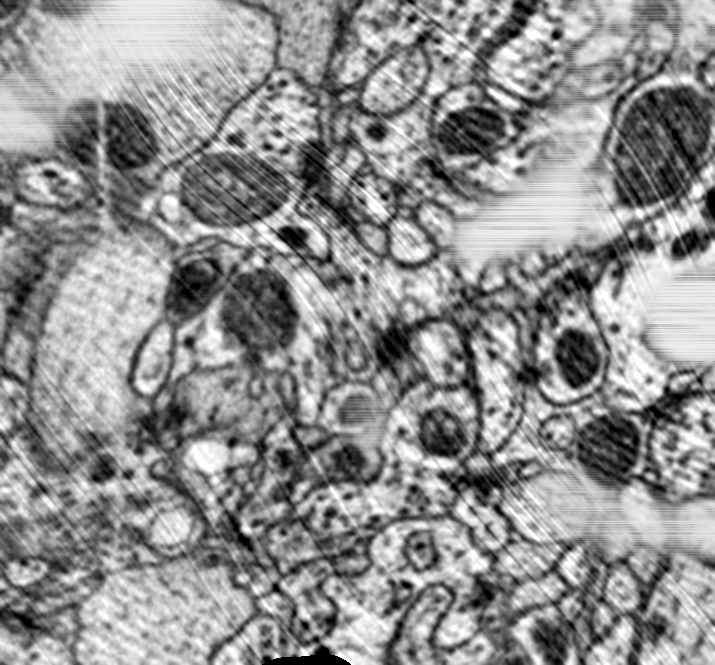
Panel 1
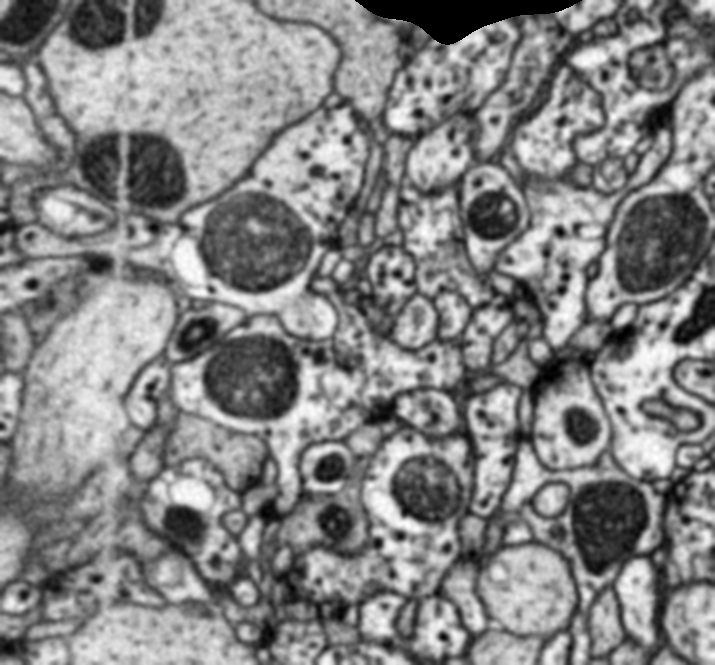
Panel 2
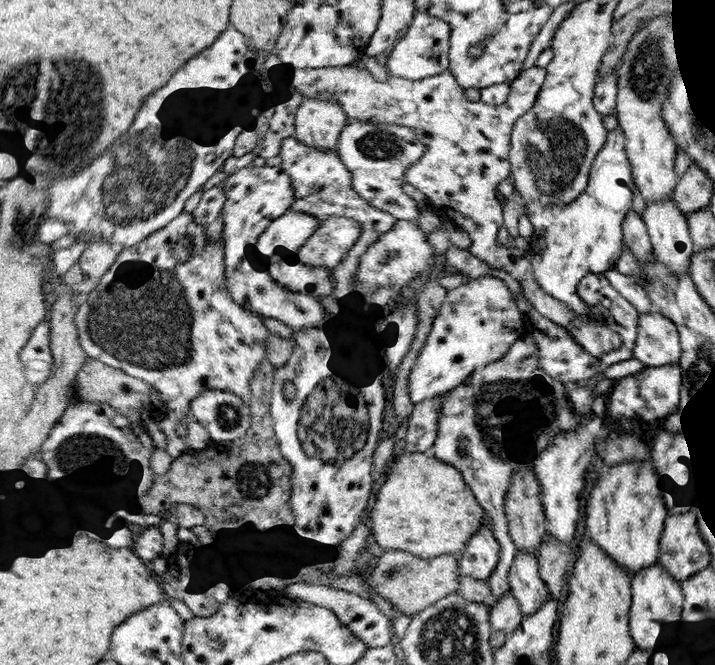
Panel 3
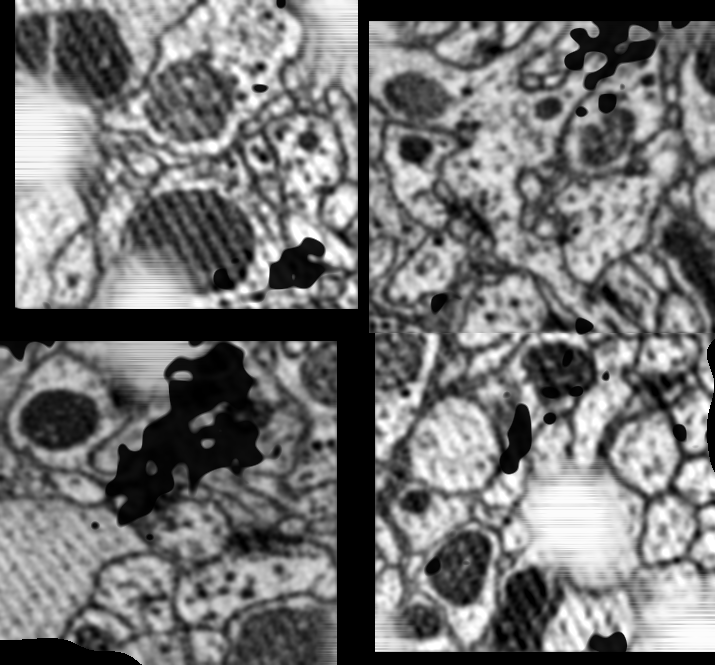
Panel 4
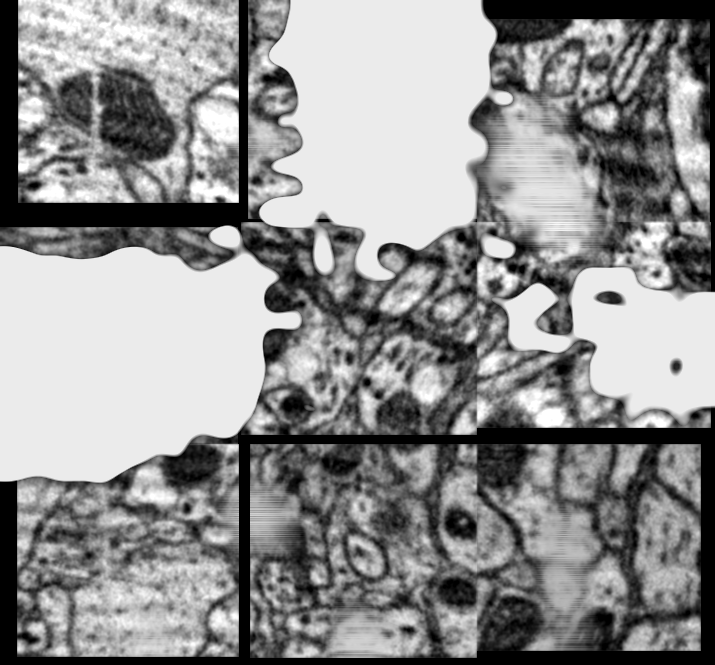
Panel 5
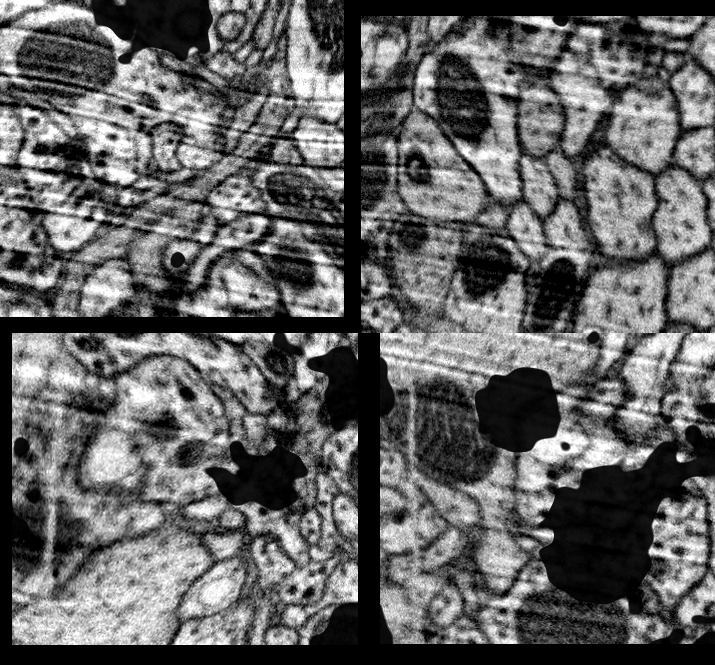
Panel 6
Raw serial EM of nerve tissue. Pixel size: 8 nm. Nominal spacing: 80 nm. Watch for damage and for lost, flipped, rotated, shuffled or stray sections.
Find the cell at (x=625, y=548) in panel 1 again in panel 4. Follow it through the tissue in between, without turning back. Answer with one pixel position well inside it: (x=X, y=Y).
(x=550, y=453)

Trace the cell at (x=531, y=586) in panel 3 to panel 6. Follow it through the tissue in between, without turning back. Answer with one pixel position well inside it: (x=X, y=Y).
(x=541, y=192)

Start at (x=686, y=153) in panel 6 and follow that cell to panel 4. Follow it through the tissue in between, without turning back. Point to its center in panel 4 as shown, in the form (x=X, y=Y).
(x=698, y=479)

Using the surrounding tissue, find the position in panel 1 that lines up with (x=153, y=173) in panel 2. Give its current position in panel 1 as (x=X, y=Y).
(x=129, y=141)

